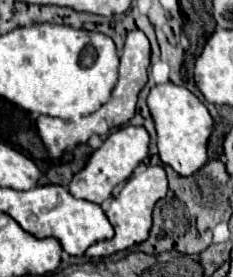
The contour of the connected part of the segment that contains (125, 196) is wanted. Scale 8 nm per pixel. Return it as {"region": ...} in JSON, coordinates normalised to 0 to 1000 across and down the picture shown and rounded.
{"region":[[[678,592],[678,599],[592,606],[567,628],[567,643],[532,664],[515,700],[489,708],[472,722],[464,751],[455,751],[455,780],[464,780],[464,794],[481,794],[498,852],[386,888],[369,903],[369,924],[378,931],[446,931],[446,924],[481,924],[489,910],[515,910],[515,903],[541,903],[541,895],[558,895],[575,881],[618,874],[635,859],[635,838],[644,838],[644,816],[652,816],[652,751],[687,715],[712,708],[712,693],[721,693],[721,635],[712,635],[704,599]]]}

